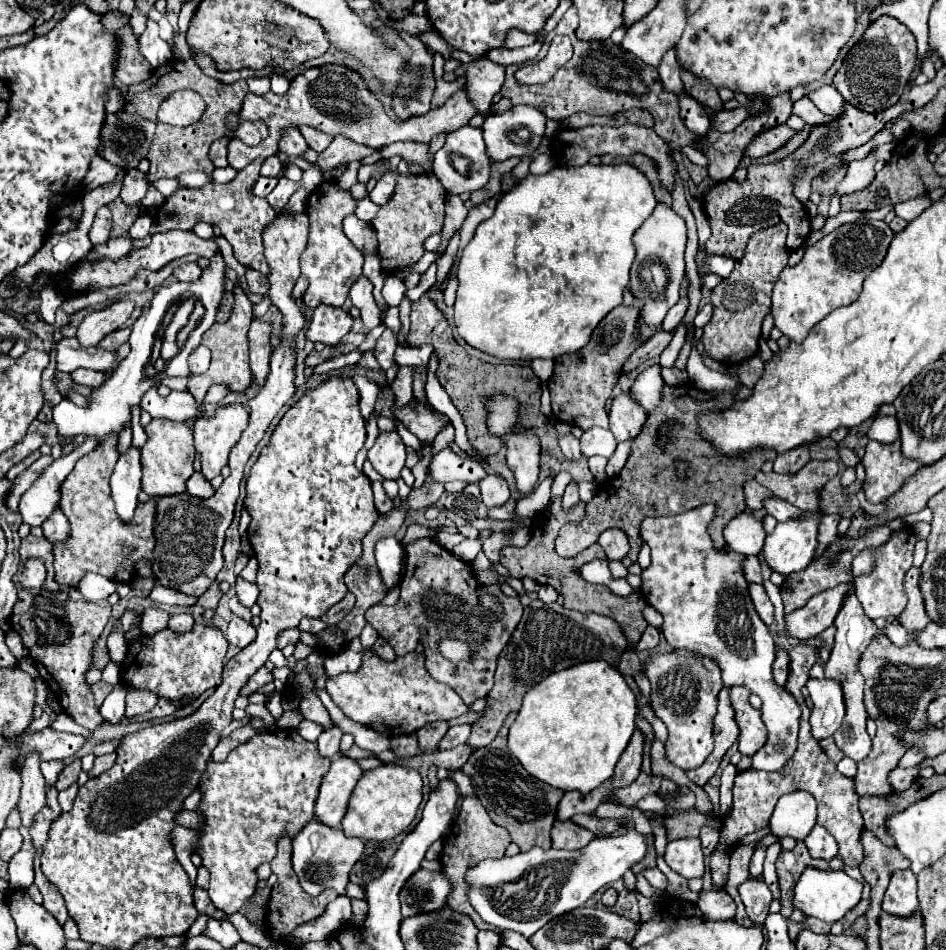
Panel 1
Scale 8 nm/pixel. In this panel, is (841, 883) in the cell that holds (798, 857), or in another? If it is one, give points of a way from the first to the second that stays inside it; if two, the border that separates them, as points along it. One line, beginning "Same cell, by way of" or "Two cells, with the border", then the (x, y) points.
Two cells, with the border (794, 908), (793, 898), (796, 881), (799, 881), (801, 874), (803, 874), (804, 872), (804, 869), (816, 868), (817, 870), (824, 871), (830, 869)

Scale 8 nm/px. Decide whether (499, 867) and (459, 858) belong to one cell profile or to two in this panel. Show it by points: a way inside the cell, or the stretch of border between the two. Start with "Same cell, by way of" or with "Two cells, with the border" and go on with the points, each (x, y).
Two cells, with the border (469, 901), (467, 896), (468, 886), (464, 881), (467, 870), (471, 866), (479, 865), (481, 860), (502, 858), (505, 855)

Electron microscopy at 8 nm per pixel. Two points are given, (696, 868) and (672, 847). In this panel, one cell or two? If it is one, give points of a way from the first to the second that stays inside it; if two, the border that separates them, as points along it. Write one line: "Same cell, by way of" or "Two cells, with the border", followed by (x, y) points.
Same cell, by way of (692, 869), (679, 845)

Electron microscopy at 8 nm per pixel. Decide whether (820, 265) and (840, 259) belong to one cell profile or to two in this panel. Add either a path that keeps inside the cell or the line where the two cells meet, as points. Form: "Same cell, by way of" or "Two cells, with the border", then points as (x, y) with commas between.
Same cell, by way of (832, 267)

